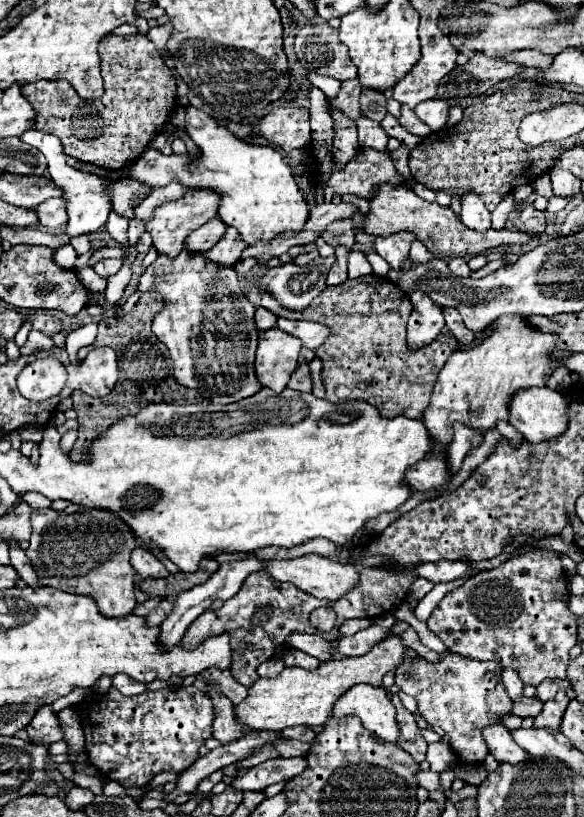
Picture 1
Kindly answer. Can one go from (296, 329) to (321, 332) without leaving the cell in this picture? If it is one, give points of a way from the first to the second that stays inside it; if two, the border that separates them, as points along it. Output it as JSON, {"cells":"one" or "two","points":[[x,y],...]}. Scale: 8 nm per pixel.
{"cells":"one","points":[[309,331]]}

